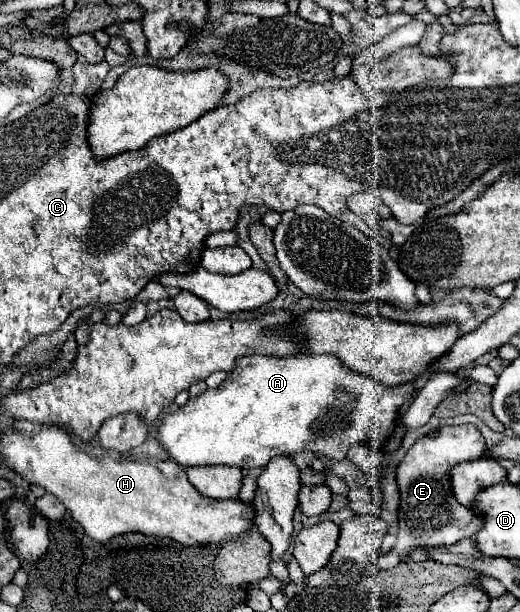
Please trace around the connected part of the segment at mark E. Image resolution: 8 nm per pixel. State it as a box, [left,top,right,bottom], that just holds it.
[396,424,486,558]

